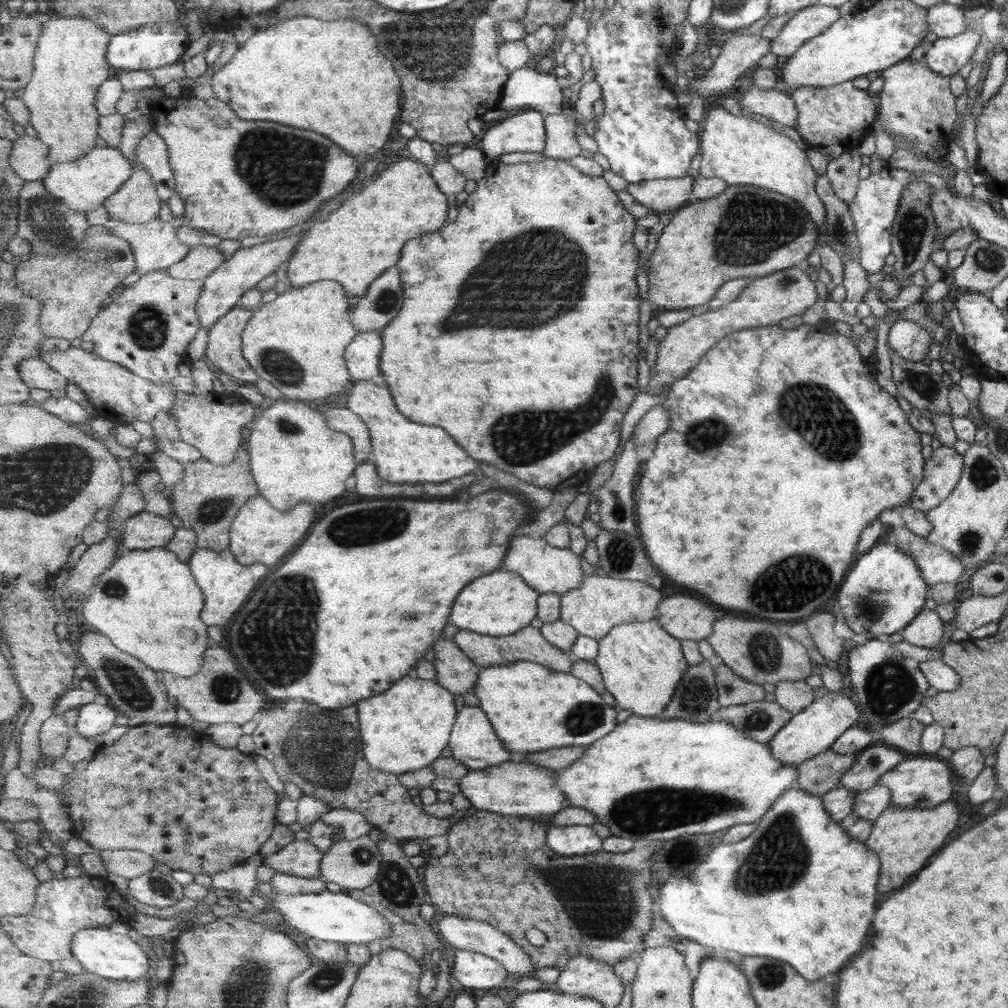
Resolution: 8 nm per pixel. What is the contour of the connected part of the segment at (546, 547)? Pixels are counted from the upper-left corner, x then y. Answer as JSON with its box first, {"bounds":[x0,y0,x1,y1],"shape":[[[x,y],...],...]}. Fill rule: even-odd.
{"bounds":[503,535,584,594],"shape":[[[529,535],[515,536],[512,538],[510,552],[507,553],[503,568],[520,574],[535,590],[541,594],[565,594],[575,590],[584,581],[581,570],[582,558],[571,549],[562,549],[553,546],[544,538],[535,538]]]}

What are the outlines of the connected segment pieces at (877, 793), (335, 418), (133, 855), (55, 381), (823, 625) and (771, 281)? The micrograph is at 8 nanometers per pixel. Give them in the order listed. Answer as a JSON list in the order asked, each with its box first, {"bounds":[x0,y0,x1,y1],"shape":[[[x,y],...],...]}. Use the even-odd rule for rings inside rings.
[{"bounds":[852,785,891,821],"shape":[[[873,785],[854,796],[852,813],[863,820],[874,821],[881,811],[890,805],[891,793],[888,788]]]},{"bounds":[323,407,373,462],"shape":[[[348,407],[331,408],[331,410],[323,410],[326,416],[327,424],[337,431],[343,431],[345,434],[355,440],[355,458],[359,458],[359,462],[363,460],[371,460],[373,456],[373,446],[371,446],[371,434],[366,422],[359,418]]]},{"bounds":[99,850,158,880],"shape":[[[102,850],[99,854],[107,872],[129,880],[152,871],[158,863],[153,856],[139,850]]]},{"bounds":[19,355,68,390],"shape":[[[40,355],[20,362],[19,370],[22,379],[31,388],[41,390],[65,390],[67,388],[68,378],[51,368]]]},{"bounds":[803,612,844,661],"shape":[[[831,612],[813,613],[804,619],[803,624],[817,652],[825,660],[837,661],[844,642],[833,633],[834,618],[831,614]]]},{"bounds":[647,267,815,396],"shape":[[[796,267],[775,271],[772,274],[755,277],[749,281],[735,300],[717,309],[708,310],[697,316],[692,315],[680,325],[673,325],[667,330],[658,349],[655,367],[651,368],[651,381],[647,391],[657,396],[663,386],[671,385],[680,378],[685,378],[701,360],[705,349],[717,341],[738,330],[777,325],[779,320],[805,312],[815,301],[814,281]]]}]

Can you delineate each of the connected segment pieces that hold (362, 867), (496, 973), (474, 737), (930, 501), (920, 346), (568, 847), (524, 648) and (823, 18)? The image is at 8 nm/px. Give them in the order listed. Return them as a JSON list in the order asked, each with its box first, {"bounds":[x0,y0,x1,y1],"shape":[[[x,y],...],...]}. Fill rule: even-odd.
[{"bounds":[322,834,382,889],"shape":[[[367,834],[355,840],[344,838],[324,853],[322,876],[345,889],[365,889],[381,873],[382,858],[376,841]]]},{"bounds":[453,949,509,991],"shape":[[[461,949],[453,951],[453,955],[453,980],[457,980],[468,991],[497,988],[509,976],[506,966],[498,959],[491,958],[491,955]]]},{"bounds":[450,706,511,770],"shape":[[[464,706],[458,712],[458,718],[454,724],[454,729],[450,738],[452,757],[465,766],[473,770],[483,770],[491,766],[499,766],[505,762],[511,761],[511,752],[503,746],[499,736],[493,730],[494,724],[489,722],[489,717],[480,706]]]},{"bounds":[906,444,962,513],"shape":[[[934,444],[931,457],[924,461],[922,477],[906,503],[926,513],[934,509],[955,488],[962,469],[962,455],[953,447]]]},{"bounds":[887,319,930,362],"shape":[[[897,319],[888,330],[887,346],[899,357],[911,362],[924,362],[929,350],[930,337],[920,323]]]},{"bounds":[548,824,604,856],"shape":[[[571,824],[549,827],[548,845],[557,854],[575,856],[603,851],[604,840],[589,825]]]},{"bounds":[454,626,574,673],"shape":[[[527,626],[519,630],[519,633],[507,637],[493,637],[475,633],[471,630],[461,629],[454,636],[456,644],[462,648],[467,656],[471,657],[481,668],[489,668],[493,665],[509,665],[516,661],[531,661],[541,663],[552,670],[561,673],[572,673],[574,660],[561,648],[547,642],[539,628]]]},{"bounds":[769,4,839,57],"shape":[[[815,4],[799,9],[784,22],[775,40],[771,40],[769,52],[777,57],[790,57],[799,46],[821,34],[836,18],[839,18],[839,11],[833,6]]]}]

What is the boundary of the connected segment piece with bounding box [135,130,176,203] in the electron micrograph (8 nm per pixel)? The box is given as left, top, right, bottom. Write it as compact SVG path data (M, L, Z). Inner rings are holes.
M149 131L143 136L135 159L141 160L141 165L155 179L162 201L167 203L171 196L175 196L176 178L169 162L170 152L165 140L157 131Z

